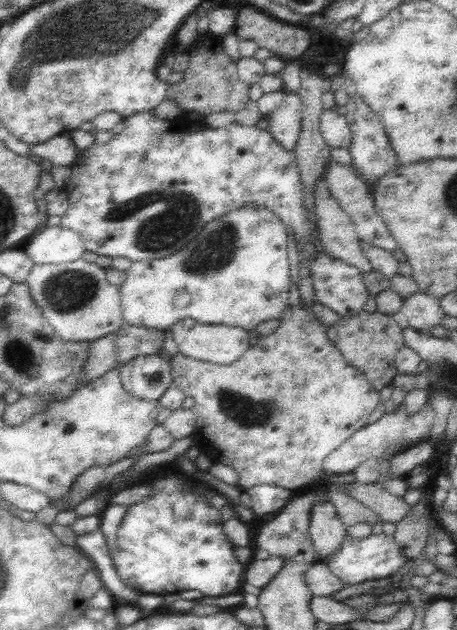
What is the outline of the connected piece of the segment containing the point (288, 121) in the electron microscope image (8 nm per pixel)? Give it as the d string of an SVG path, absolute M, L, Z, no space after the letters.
M286 90L282 104L266 116L269 119L267 130L288 150L293 150L296 146L301 132L302 107L299 93Z

